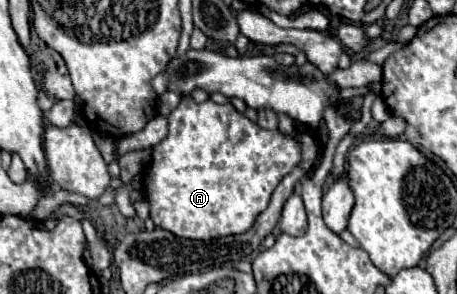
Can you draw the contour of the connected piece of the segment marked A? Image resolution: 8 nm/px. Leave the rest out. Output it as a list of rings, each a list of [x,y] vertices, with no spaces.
[[[182,97],[180,105],[168,115],[168,135],[166,135],[166,139],[154,147],[154,151],[152,151],[152,163],[144,171],[144,195],[146,195],[148,203],[150,203],[150,217],[156,223],[156,227],[166,229],[166,231],[170,231],[170,233],[174,233],[178,237],[184,237],[184,239],[202,239],[202,241],[206,241],[206,239],[216,239],[216,237],[226,237],[226,235],[238,235],[242,231],[248,231],[252,227],[254,219],[258,217],[258,213],[262,213],[268,207],[270,195],[272,195],[274,187],[282,181],[284,175],[288,175],[300,163],[300,151],[302,151],[302,145],[300,145],[298,137],[284,135],[278,129],[276,131],[260,129],[246,115],[238,113],[230,103],[216,105],[210,99],[204,101],[204,103],[194,103],[192,97]]]

